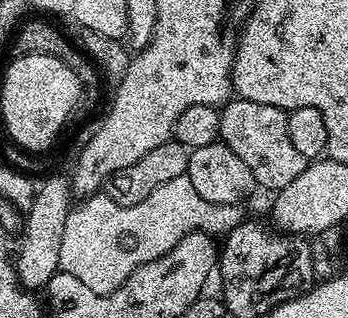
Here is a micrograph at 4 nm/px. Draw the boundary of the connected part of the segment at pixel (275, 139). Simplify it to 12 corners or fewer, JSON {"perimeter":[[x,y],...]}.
{"perimeter":[[244,97],[219,109],[219,140],[256,186],[289,187],[309,164],[287,113]]}

